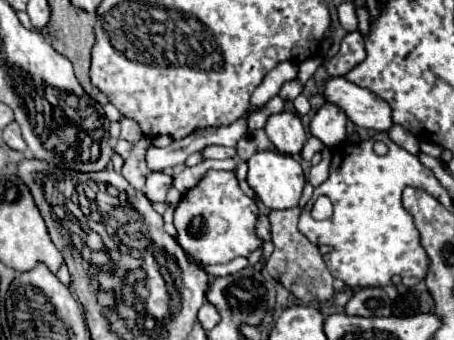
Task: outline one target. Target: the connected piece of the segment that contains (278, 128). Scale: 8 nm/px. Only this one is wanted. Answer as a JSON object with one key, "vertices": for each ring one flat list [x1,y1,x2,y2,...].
{"vertices":[[290,111,270,115,264,131,274,143,276,151,284,155,300,153,306,143,306,131,302,127,302,121,296,113,290,113]]}

